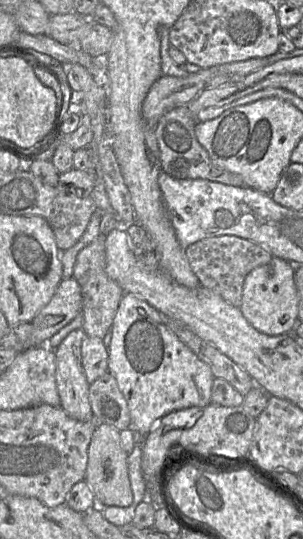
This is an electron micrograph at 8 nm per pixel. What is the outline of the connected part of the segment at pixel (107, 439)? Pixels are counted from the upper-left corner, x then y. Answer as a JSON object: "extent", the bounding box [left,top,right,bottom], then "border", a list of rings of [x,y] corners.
{"extent":[85,423,133,507],"border":[[[97,423],[88,448],[85,481],[100,506],[129,507],[132,504],[133,491],[128,473],[128,456],[121,446],[120,431],[108,424]]]}

